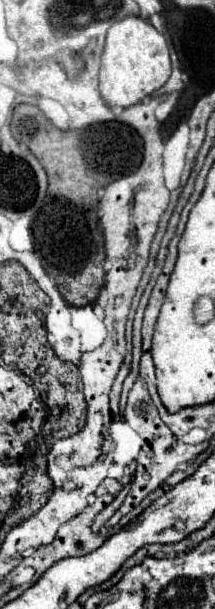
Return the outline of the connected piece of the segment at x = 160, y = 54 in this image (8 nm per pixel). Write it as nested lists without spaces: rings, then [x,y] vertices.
[[[127,16],[123,20],[117,20],[107,30],[99,72],[99,88],[107,106],[119,108],[133,106],[151,92],[159,90],[169,76],[171,76],[171,60],[165,36],[157,32],[149,20],[141,16]]]

